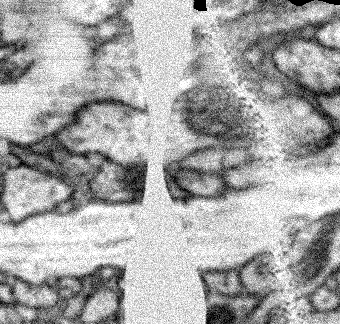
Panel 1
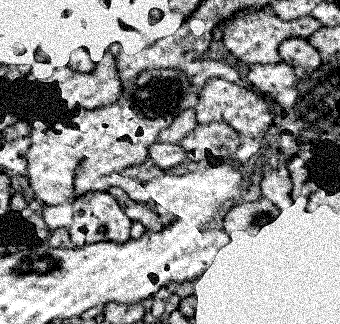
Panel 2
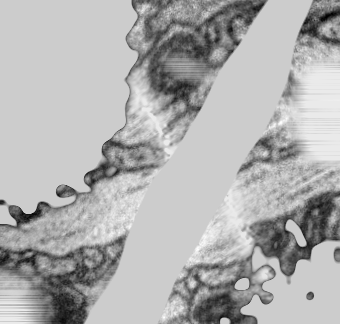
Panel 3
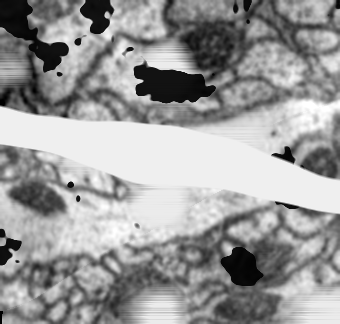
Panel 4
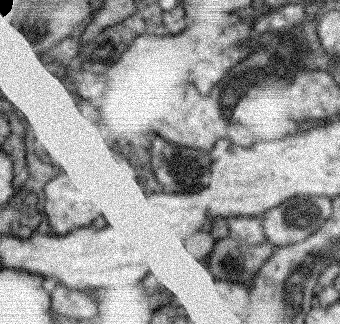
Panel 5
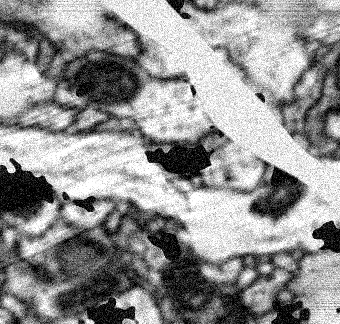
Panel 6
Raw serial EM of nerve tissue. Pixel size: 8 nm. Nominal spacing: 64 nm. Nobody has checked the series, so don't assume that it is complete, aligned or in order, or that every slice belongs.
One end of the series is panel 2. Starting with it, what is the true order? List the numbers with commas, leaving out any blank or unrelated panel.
2, 4, 6, 3, 1, 5

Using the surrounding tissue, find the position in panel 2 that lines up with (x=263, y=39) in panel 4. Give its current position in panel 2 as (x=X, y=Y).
(x=220, y=77)

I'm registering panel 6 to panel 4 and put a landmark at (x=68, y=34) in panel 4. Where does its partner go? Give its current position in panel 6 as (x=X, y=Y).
(x=280, y=39)

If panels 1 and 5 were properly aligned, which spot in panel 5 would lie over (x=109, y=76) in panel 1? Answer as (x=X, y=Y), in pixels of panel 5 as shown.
(x=187, y=59)

